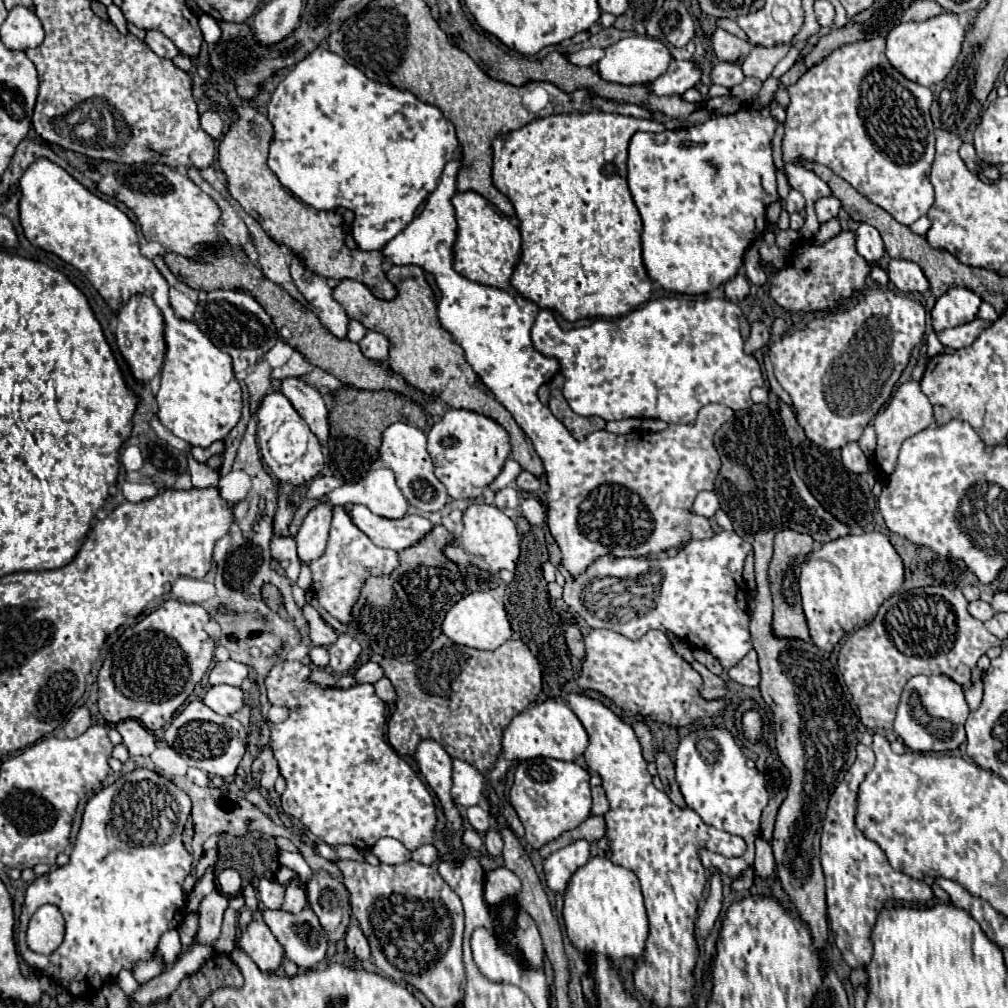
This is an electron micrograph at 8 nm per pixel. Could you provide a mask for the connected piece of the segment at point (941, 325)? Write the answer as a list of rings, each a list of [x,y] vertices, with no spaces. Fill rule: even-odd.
[[[950,288],[942,294],[932,308],[932,328],[942,332],[946,328],[956,328],[960,324],[972,322],[978,314],[982,300],[968,288]]]

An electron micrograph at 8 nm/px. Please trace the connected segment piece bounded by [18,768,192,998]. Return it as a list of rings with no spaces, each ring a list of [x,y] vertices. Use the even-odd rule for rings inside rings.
[[[144,768],[120,776],[112,786],[102,788],[88,800],[68,864],[38,876],[26,890],[18,924],[18,950],[30,968],[54,978],[70,996],[90,998],[96,992],[96,984],[110,984],[120,970],[132,970],[136,962],[154,956],[160,936],[178,924],[174,920],[176,910],[178,916],[184,916],[186,910],[182,882],[192,870],[192,856],[182,844],[182,830],[190,816],[190,806],[192,802],[186,792],[176,788],[164,776]],[[42,904],[58,906],[66,920],[64,942],[48,956],[32,952],[24,940],[26,924]]]

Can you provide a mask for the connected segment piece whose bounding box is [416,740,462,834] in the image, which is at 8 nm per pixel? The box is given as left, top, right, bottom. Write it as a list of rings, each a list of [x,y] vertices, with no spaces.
[[[422,740],[416,750],[416,762],[418,762],[418,768],[424,774],[426,782],[430,784],[430,788],[436,792],[438,800],[444,806],[444,812],[448,818],[448,830],[450,830],[448,834],[452,834],[454,830],[460,830],[462,816],[460,816],[460,810],[456,808],[456,804],[452,804],[452,796],[450,796],[452,758],[434,740]]]

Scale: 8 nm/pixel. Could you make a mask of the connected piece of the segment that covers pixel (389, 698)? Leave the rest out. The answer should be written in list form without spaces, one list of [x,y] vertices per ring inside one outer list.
[[[382,676],[382,678],[374,684],[374,688],[376,688],[376,694],[378,694],[384,702],[394,702],[394,700],[396,700],[394,686],[390,684],[390,680],[388,680],[386,676]]]

